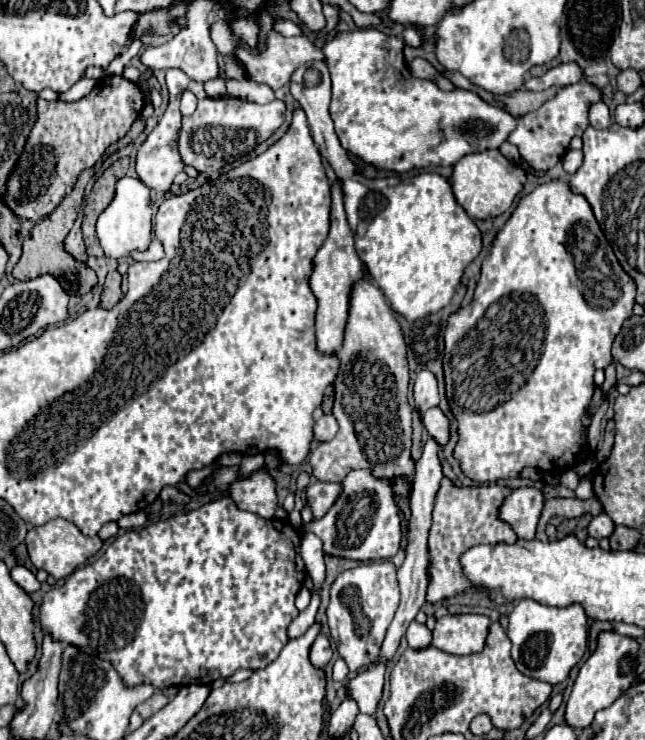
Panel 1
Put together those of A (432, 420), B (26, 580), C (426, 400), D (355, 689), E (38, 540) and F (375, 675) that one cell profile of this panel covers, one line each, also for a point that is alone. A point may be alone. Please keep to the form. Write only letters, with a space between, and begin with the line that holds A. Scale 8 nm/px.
A
B
C
D F
E

